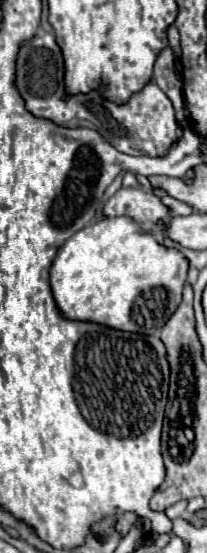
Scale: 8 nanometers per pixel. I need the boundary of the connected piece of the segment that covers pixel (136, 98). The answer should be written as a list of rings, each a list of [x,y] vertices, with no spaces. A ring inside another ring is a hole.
[[[39,33],[29,43],[25,43],[17,57],[17,89],[23,95],[27,109],[37,115],[55,121],[57,125],[89,125],[101,131],[107,141],[127,155],[165,155],[175,139],[181,137],[181,129],[175,119],[173,105],[169,97],[157,87],[155,81],[145,85],[145,89],[133,93],[125,105],[109,101],[101,89],[93,93],[65,93],[65,65],[61,49],[53,33]]]

